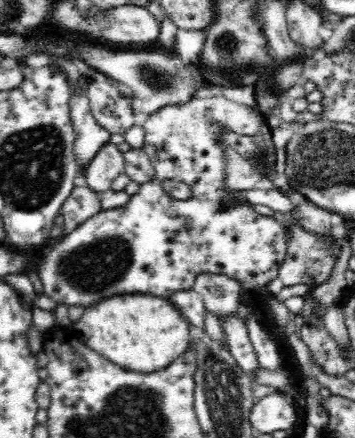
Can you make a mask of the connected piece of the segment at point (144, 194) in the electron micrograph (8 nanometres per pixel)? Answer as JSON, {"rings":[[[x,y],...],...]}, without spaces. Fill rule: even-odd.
{"rings":[[[222,95],[211,97],[197,97],[189,102],[183,102],[182,104],[173,104],[173,106],[165,106],[161,110],[157,110],[155,114],[149,114],[146,122],[144,123],[145,140],[142,146],[143,152],[147,154],[149,160],[152,162],[154,168],[154,177],[149,182],[144,182],[139,185],[139,191],[136,194],[130,196],[130,199],[126,202],[125,206],[120,206],[116,209],[105,210],[99,212],[96,216],[89,218],[86,222],[83,222],[71,230],[69,234],[59,238],[57,244],[53,244],[49,247],[49,252],[44,256],[44,253],[40,253],[36,258],[36,266],[34,270],[39,275],[41,282],[44,285],[44,294],[49,296],[51,300],[54,300],[58,304],[65,304],[66,306],[91,306],[96,302],[103,301],[104,298],[109,298],[112,295],[124,295],[124,294],[150,294],[157,295],[163,298],[170,298],[173,293],[179,290],[189,290],[193,286],[193,282],[197,274],[201,272],[211,272],[215,274],[225,274],[237,281],[241,281],[245,287],[254,289],[262,289],[274,278],[278,277],[278,270],[283,260],[285,260],[285,254],[287,252],[286,230],[276,222],[273,217],[261,216],[253,210],[249,201],[245,198],[239,197],[233,199],[229,205],[223,203],[223,198],[227,198],[229,194],[235,194],[235,191],[228,190],[225,187],[225,162],[227,158],[223,155],[223,150],[219,147],[219,138],[221,138],[221,128],[226,128],[230,132],[233,132],[234,139],[238,136],[253,136],[257,134],[261,128],[265,125],[263,115],[258,108],[249,107],[239,102],[232,102]],[[164,180],[175,180],[177,182],[185,182],[192,190],[192,195],[186,200],[178,200],[169,195],[163,189],[161,183]]]}

